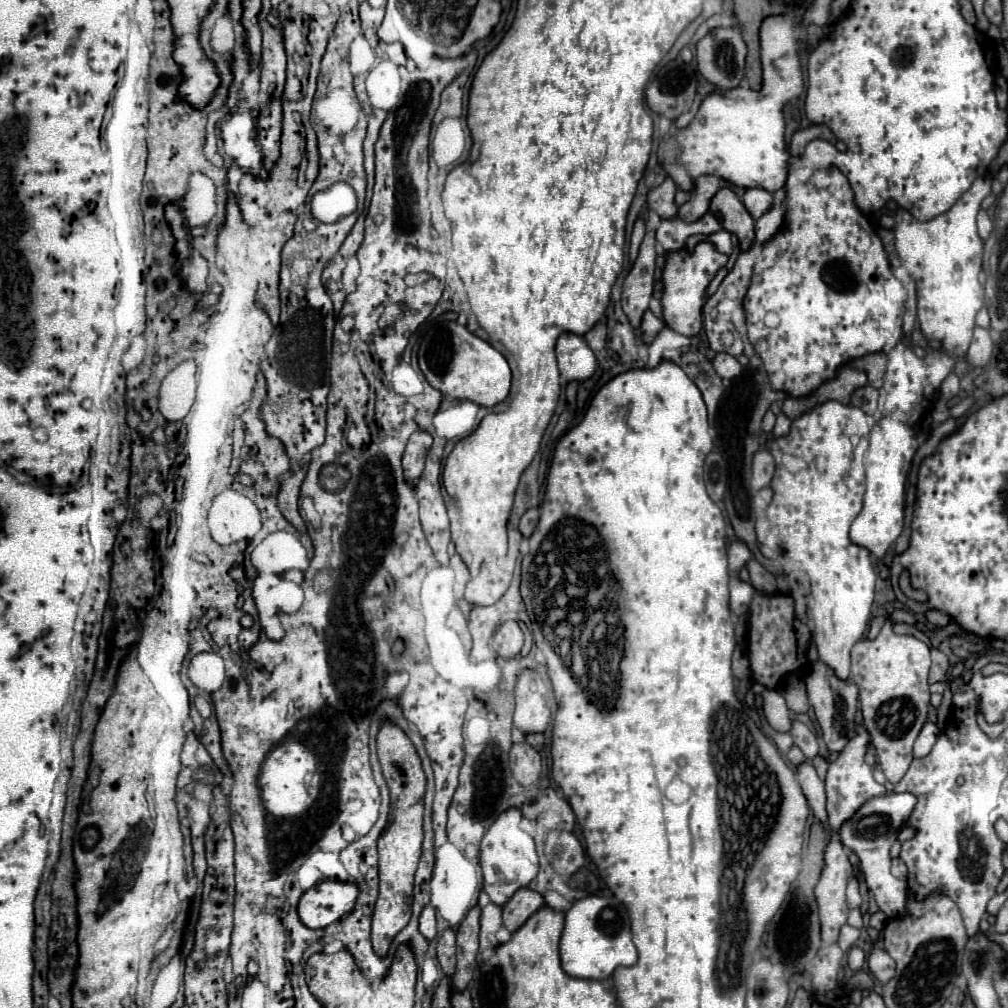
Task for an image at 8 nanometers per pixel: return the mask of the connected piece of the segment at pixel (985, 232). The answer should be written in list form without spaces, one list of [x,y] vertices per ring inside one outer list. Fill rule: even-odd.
[[[981,211],[977,215],[977,227],[979,227],[979,237],[985,241],[989,237],[991,229],[993,229],[993,223],[991,223],[991,219],[989,219],[989,215],[985,211]]]

